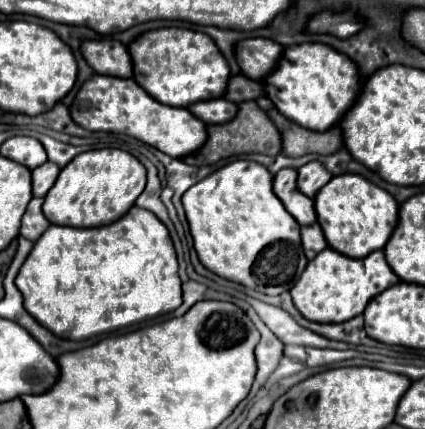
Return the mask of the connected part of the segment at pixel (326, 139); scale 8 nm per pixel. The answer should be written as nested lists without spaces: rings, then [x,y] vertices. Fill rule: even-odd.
[[[275,108],[267,110],[271,122],[281,132],[281,154],[283,156],[303,156],[303,154],[331,154],[343,146],[341,128],[333,126],[327,132],[307,130],[285,116],[281,116]]]

